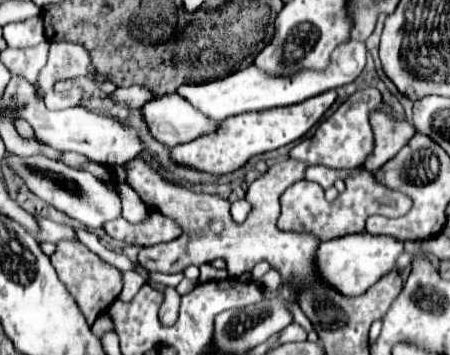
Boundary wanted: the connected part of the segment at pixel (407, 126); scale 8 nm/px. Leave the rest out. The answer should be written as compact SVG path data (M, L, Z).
M374 110L370 114L370 124L374 130L374 150L364 162L364 168L369 171L376 171L384 162L388 162L408 140L414 136L414 128L408 120L394 120L388 118L386 112Z

